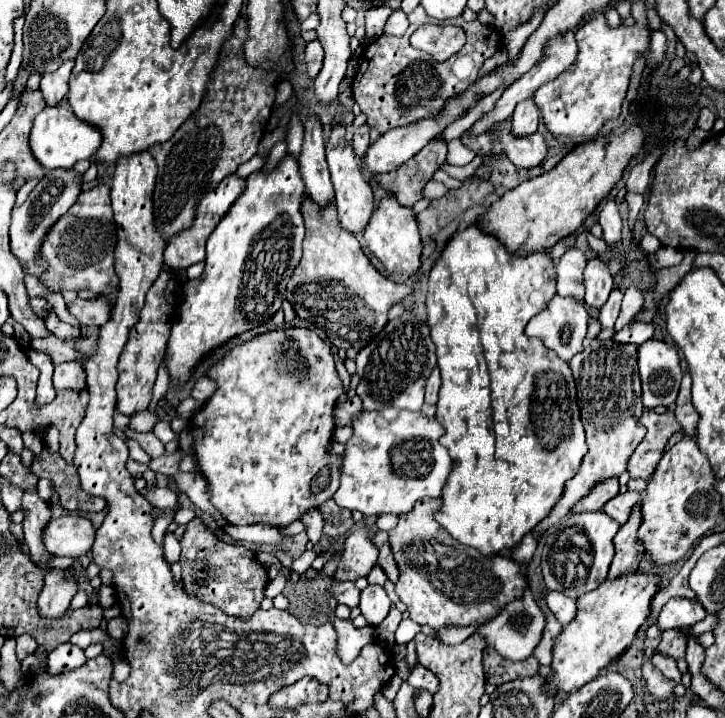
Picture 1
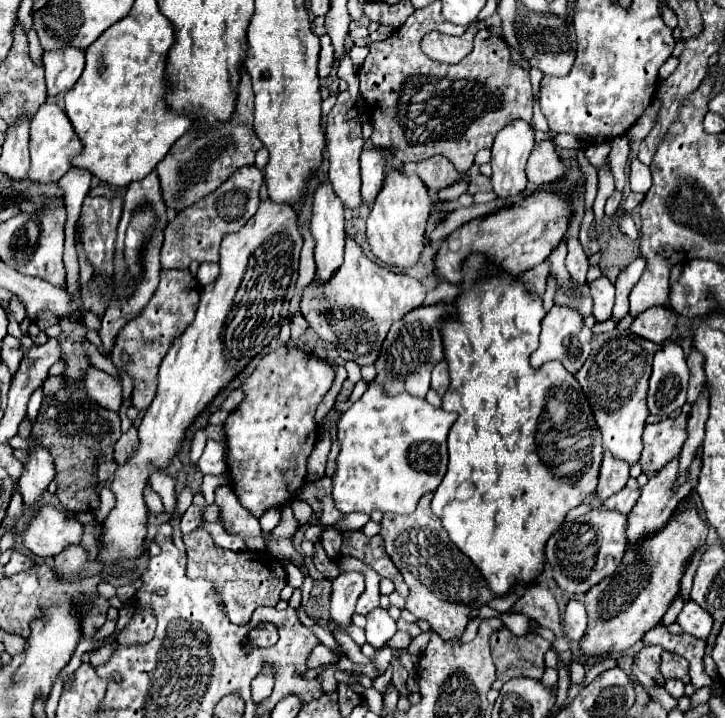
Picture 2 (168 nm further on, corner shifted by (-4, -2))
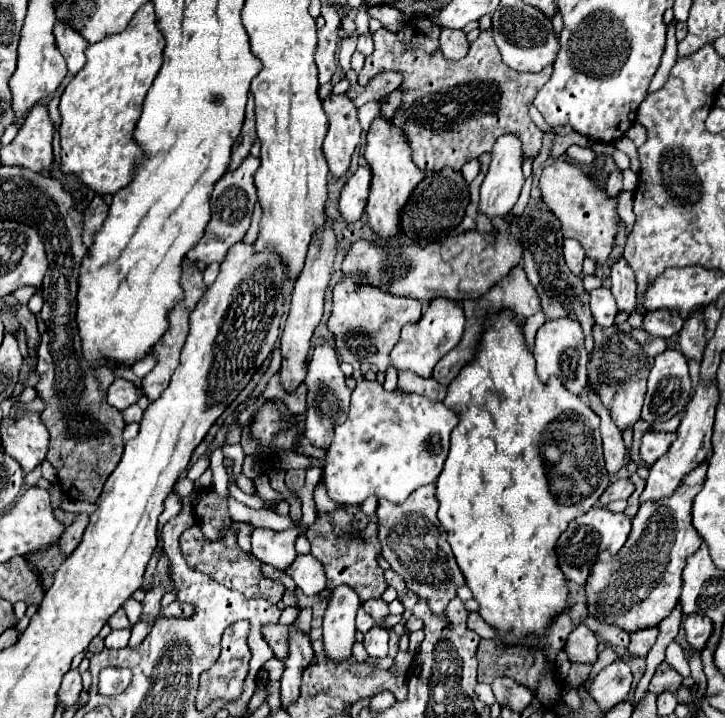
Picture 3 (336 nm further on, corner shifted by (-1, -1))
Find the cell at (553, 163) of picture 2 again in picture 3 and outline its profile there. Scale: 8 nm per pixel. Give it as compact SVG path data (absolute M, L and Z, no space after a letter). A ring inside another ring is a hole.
M553 160L549 166L543 168L539 188L545 204L559 218L563 236L579 240L579 244L585 248L585 254L597 264L607 262L619 222L617 198L605 196L605 192L599 190L597 184L581 168L565 160Z

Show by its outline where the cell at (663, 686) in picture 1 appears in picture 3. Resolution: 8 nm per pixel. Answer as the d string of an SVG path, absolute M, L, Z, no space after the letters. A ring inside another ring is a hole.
M643 628L641 632L633 632L631 634L631 644L629 644L629 652L637 658L645 658L647 652L651 650L651 646L657 640L659 630L657 628Z

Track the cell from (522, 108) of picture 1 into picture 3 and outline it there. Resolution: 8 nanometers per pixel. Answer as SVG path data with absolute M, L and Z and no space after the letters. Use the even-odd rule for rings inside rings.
M503 134L495 140L493 150L491 150L491 164L489 170L485 174L485 180L481 184L481 202L479 202L479 210L485 212L489 218L493 216L505 216L507 212L511 212L511 208L515 206L525 176L521 172L523 166L523 148L521 148L521 140L513 134Z

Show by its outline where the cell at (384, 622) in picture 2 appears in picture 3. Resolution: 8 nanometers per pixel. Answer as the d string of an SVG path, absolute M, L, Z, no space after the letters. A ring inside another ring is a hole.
M373 626L365 634L365 640L363 640L367 654L375 656L375 658L387 656L387 642L389 642L389 632L385 628L377 628L377 626Z

